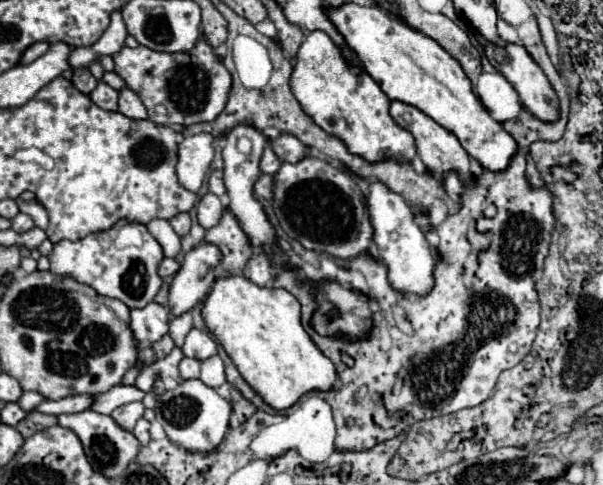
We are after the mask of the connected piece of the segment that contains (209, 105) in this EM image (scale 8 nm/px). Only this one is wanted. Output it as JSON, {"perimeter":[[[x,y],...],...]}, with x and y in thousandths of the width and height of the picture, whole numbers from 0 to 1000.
{"perimeter":[[[332,80],[328,97],[322,97],[322,105],[308,113],[275,113],[229,93],[226,101],[206,97],[186,122],[189,122],[189,146],[209,167],[212,184],[232,196],[235,212],[245,225],[249,245],[252,245],[252,216],[259,212],[275,216],[279,237],[262,241],[259,245],[262,258],[295,254],[302,262],[312,262],[322,254],[342,254],[358,245],[375,221],[385,163],[368,122],[338,80]]]}

